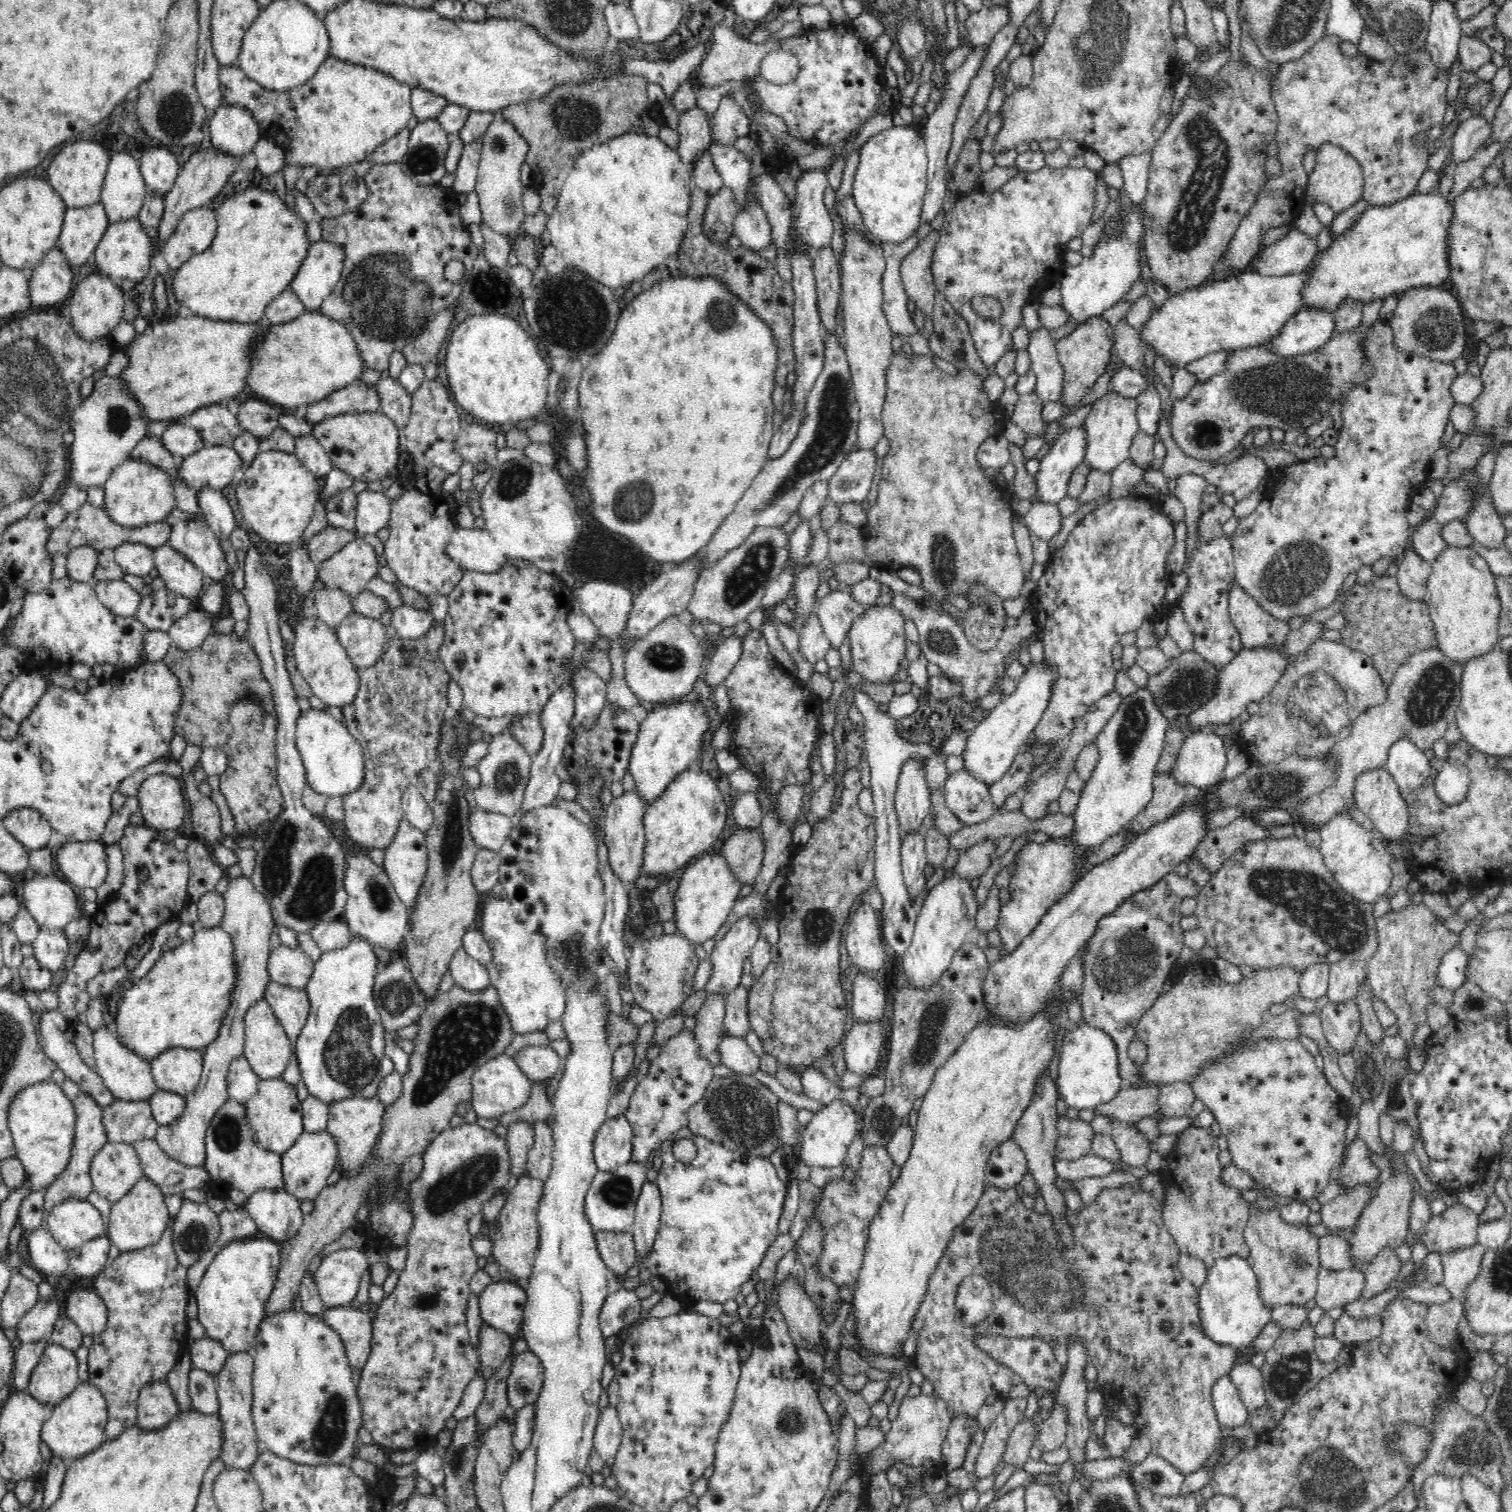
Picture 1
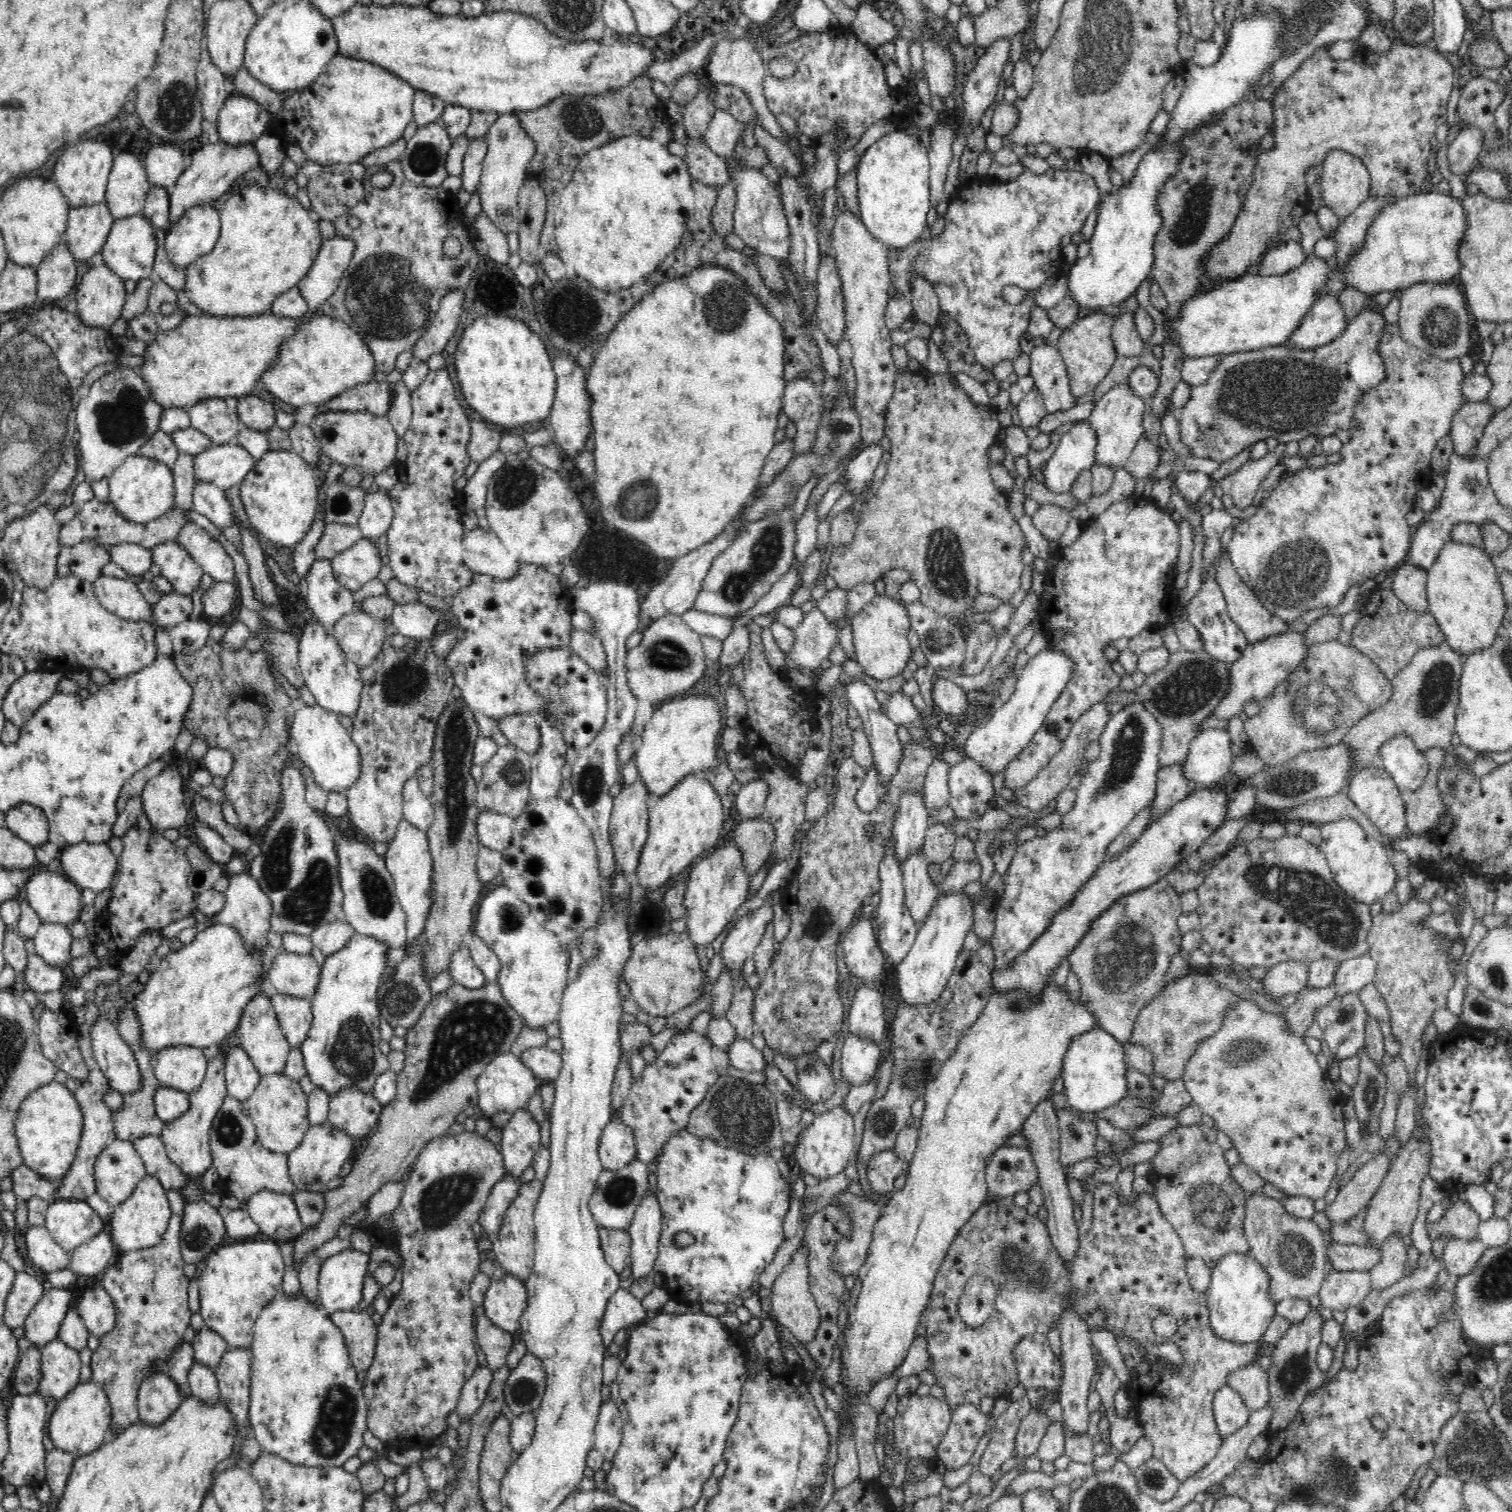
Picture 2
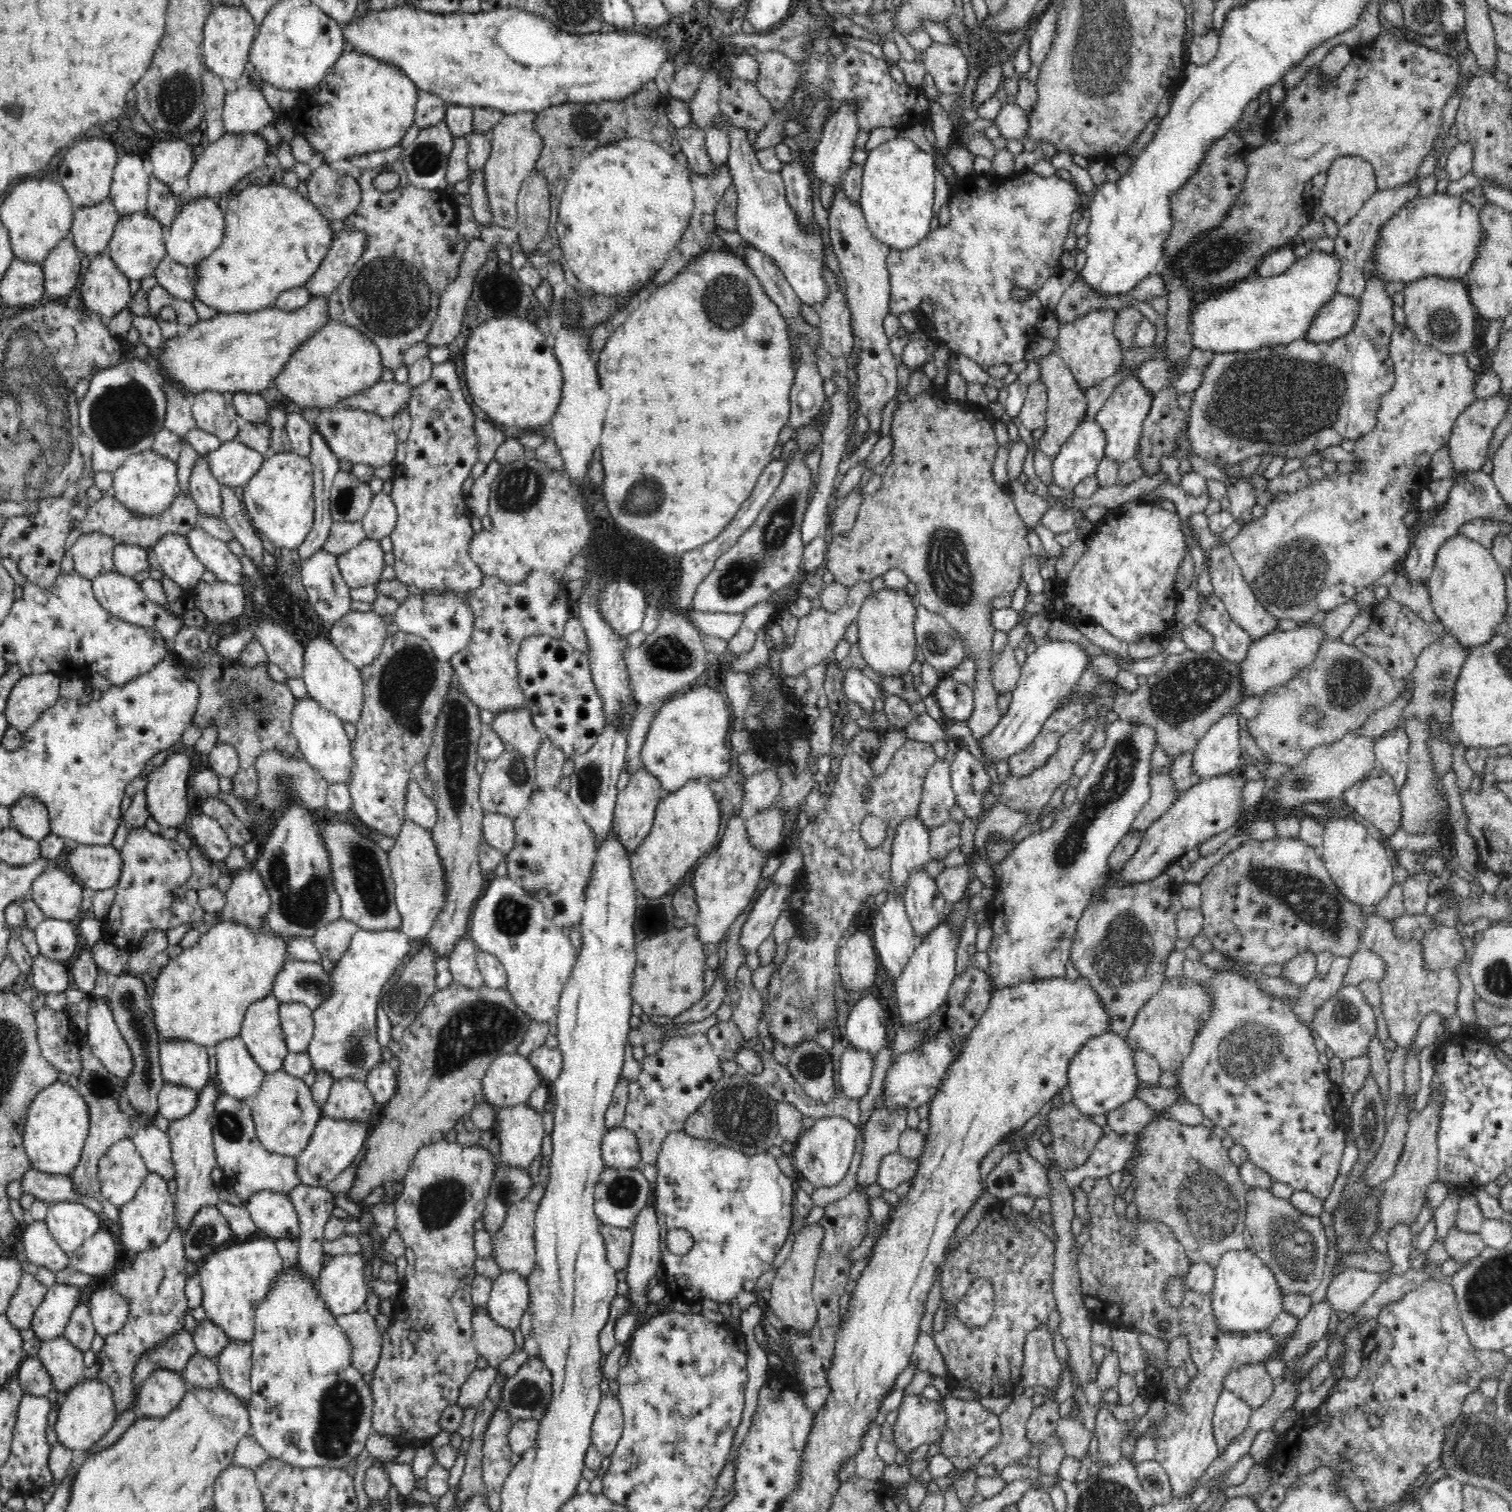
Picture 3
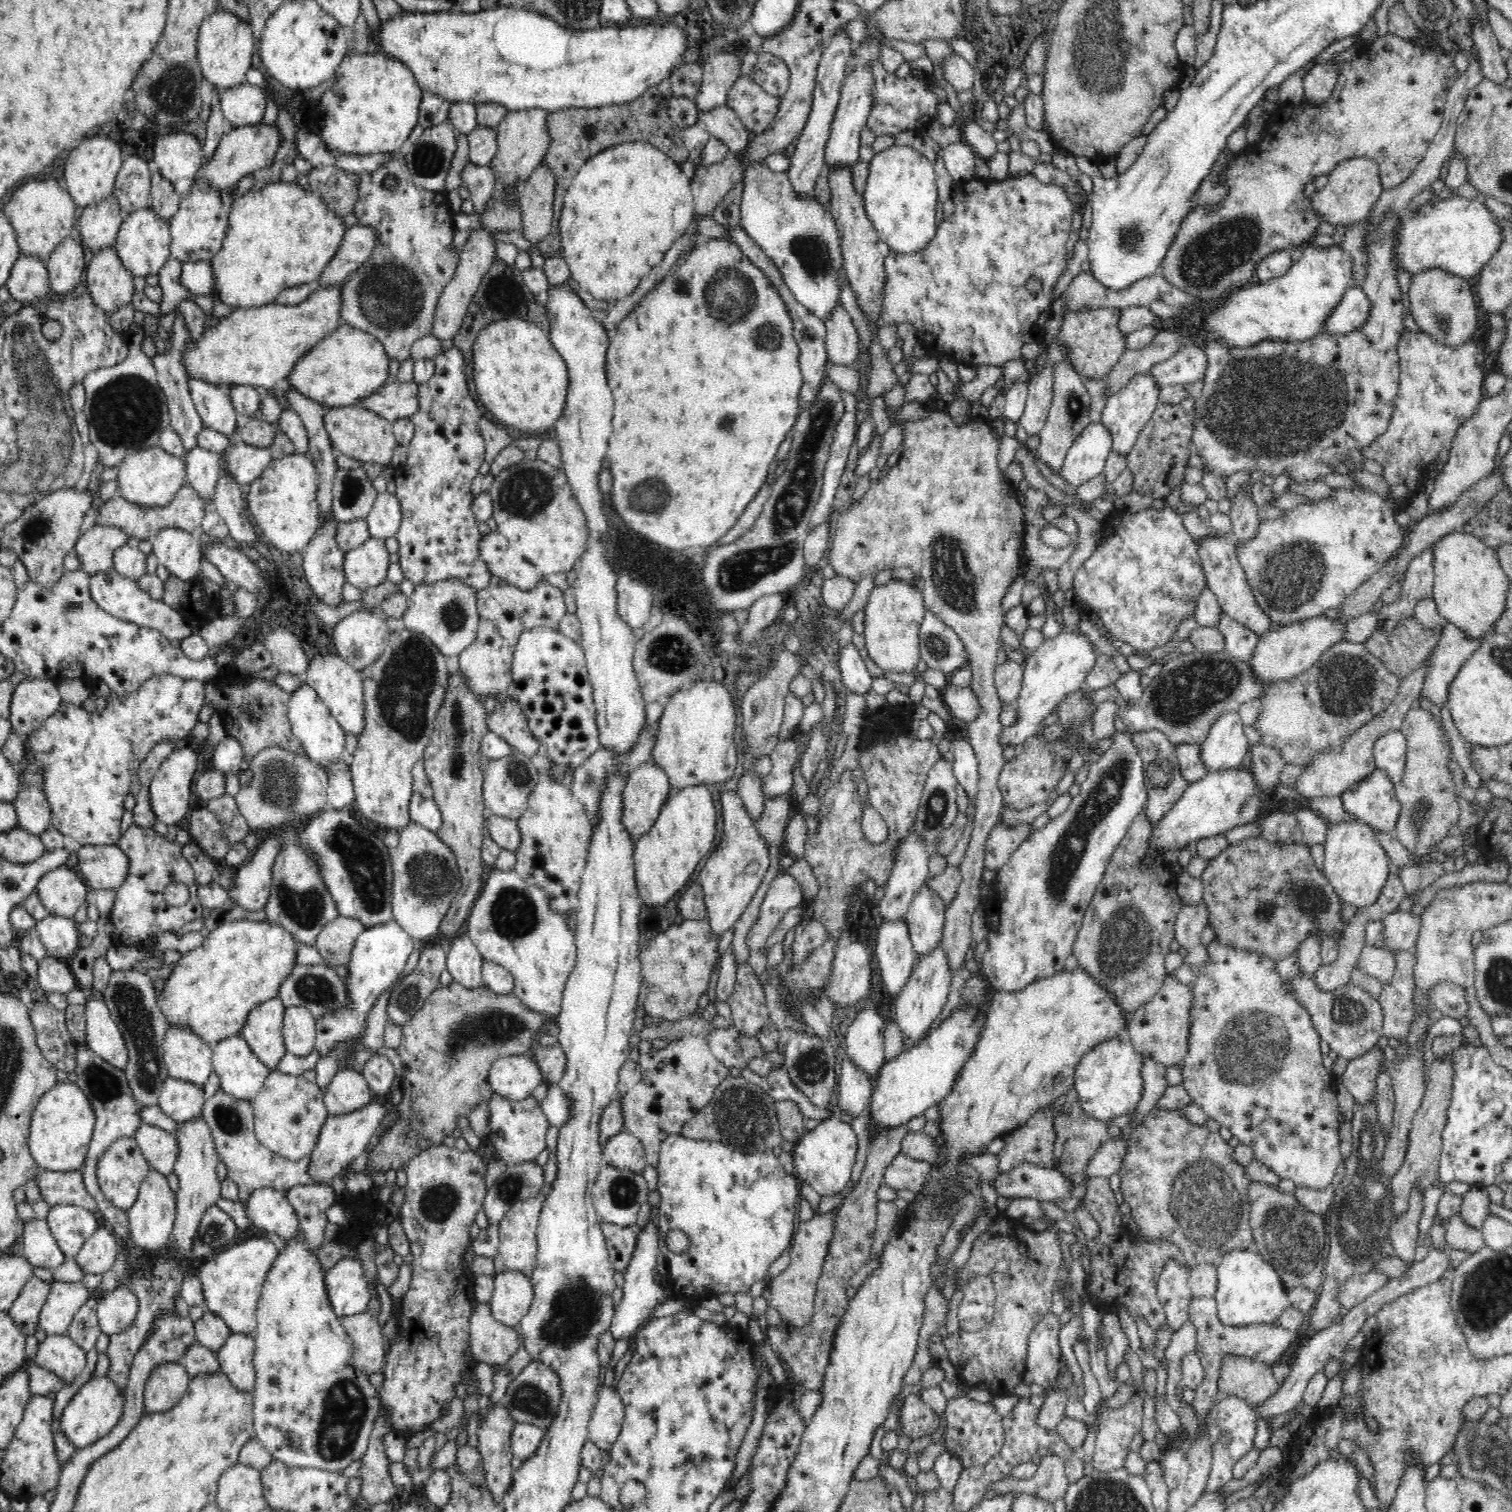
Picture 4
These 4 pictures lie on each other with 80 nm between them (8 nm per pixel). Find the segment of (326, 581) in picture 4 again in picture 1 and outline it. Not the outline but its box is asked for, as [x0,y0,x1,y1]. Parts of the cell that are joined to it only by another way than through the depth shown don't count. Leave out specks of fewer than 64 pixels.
[312,578,353,629]

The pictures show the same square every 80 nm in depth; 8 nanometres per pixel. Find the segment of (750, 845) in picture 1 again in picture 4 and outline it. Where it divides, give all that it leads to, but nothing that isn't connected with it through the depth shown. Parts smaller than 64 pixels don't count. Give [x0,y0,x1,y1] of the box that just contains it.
[752,795,792,843]

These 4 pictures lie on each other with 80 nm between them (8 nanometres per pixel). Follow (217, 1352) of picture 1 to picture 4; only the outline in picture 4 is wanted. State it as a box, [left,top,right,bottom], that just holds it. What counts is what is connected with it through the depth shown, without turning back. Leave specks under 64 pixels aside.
[194,1308,231,1354]

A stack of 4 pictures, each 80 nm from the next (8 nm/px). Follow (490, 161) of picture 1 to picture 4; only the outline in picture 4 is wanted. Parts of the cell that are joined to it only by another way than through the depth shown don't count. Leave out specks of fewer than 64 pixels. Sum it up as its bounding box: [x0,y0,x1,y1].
[489,109,550,209]

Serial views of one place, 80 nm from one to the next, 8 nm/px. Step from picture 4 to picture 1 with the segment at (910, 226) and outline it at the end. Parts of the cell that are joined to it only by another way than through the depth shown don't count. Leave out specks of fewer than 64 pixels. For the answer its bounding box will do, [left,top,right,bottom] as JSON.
[852,126,928,244]

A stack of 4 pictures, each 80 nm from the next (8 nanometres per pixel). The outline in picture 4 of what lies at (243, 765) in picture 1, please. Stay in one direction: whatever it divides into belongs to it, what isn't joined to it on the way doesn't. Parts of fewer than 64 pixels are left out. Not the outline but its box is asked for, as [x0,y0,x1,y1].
[204,678,301,788]

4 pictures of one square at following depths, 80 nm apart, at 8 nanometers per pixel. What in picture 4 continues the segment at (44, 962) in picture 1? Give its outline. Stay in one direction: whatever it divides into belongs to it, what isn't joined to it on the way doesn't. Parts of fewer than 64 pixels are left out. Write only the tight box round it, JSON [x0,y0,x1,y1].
[35,914,80,960]

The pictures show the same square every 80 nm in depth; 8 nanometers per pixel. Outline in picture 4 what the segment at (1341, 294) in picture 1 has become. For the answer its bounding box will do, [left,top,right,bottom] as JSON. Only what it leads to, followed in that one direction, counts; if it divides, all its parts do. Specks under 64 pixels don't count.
[1396,197,1499,279]

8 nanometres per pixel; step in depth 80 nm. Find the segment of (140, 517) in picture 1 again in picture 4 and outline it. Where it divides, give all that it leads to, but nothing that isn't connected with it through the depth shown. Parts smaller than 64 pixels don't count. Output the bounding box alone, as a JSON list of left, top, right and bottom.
[115,445,186,508]

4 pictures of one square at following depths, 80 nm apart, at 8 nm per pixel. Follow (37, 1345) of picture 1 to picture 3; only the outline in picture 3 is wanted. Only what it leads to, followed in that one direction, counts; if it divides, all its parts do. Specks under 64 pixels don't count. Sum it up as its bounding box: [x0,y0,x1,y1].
[16,1356,54,1396]

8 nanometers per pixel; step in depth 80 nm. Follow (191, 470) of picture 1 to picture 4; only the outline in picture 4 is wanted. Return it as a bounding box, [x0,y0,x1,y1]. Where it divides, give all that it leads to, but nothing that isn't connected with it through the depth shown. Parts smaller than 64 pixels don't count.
[219,441,270,486]

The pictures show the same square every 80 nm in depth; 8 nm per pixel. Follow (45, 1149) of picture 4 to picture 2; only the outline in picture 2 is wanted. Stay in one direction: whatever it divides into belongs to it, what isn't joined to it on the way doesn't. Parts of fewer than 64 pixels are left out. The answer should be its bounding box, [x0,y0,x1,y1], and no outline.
[14,1081,83,1184]

